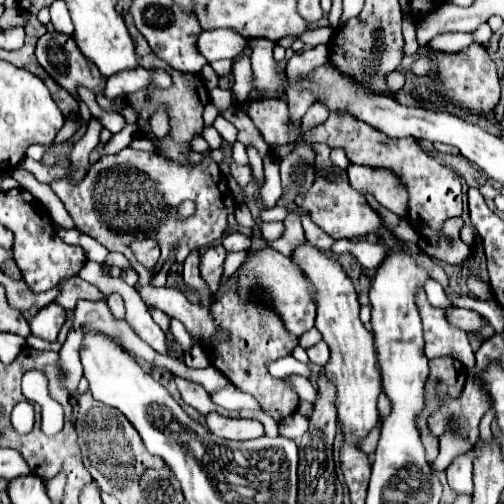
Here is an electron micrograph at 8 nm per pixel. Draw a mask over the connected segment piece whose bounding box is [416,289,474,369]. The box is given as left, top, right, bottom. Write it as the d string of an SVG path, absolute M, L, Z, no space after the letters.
M422 289L416 293L416 307L424 327L426 357L434 359L448 355L458 359L466 369L474 367L474 351L470 347L468 335L462 329L450 325L446 319L446 309L432 307Z

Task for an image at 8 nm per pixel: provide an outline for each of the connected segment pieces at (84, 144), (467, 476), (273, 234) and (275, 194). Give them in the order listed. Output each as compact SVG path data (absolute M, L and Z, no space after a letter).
M92 117L88 121L88 127L86 127L86 133L74 143L74 149L72 149L72 163L76 165L76 171L70 175L70 181L72 183L78 183L86 171L88 171L88 155L90 151L100 143L100 131L104 129L104 125L100 123L98 117Z
M462 453L458 455L446 469L448 473L448 485L456 491L456 493L472 493L474 485L472 485L472 459Z
M274 221L274 222L262 222L260 224L260 230L262 236L267 241L273 241L281 237L284 232L284 225L282 222Z
M272 151L266 159L264 159L264 185L260 191L260 201L266 209L274 207L274 203L280 199L282 195L282 187L280 187L280 157Z

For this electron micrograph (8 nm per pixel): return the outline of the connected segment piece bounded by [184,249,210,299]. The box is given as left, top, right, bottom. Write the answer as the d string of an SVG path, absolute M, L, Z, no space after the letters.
M192 249L190 255L186 257L184 261L184 283L190 287L190 291L194 291L200 299L208 299L208 289L200 277L200 271L198 271L198 265L200 265L200 251L198 249Z

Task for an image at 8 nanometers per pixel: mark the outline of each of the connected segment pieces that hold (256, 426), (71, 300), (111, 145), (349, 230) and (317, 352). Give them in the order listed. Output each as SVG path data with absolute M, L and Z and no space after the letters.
M210 413L206 415L206 423L208 429L222 439L242 441L242 439L256 439L264 435L264 427L256 419L230 419L218 413Z
M70 277L70 279L64 279L62 283L64 283L64 287L62 287L62 293L58 295L56 303L62 305L68 311L74 311L76 303L80 299L86 299L86 301L100 301L100 299L104 299L104 293L100 289L96 289L94 285L82 281L80 277Z
M132 123L132 125L126 125L120 133L116 133L104 147L104 153L102 155L110 155L110 153L118 153L120 149L128 147L128 143L132 141L132 137L138 133L138 125Z
M316 145L316 181L306 195L296 197L296 205L310 215L310 219L332 239L362 239L382 227L380 215L366 203L364 195L350 189L346 171L330 161L330 147Z
M320 341L320 343L316 343L314 347L308 349L308 357L310 357L312 363L324 367L328 363L328 359L330 359L330 349L328 349L328 345L324 341Z

